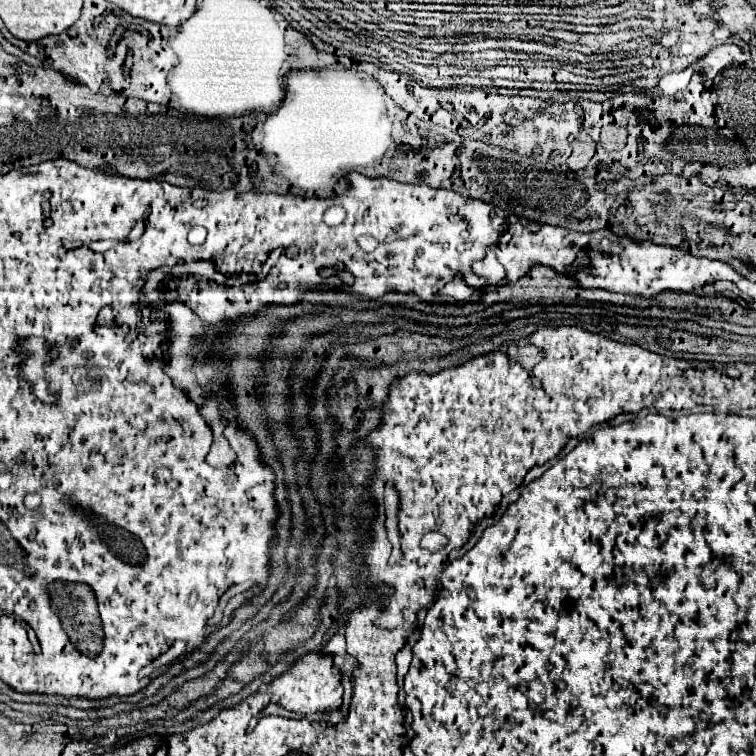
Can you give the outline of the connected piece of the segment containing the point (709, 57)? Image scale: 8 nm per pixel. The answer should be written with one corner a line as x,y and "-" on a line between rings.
720,45
720,47
708,51
698,63
694,63
694,71
702,73
704,79
714,79
738,55
740,55
740,49
736,45

